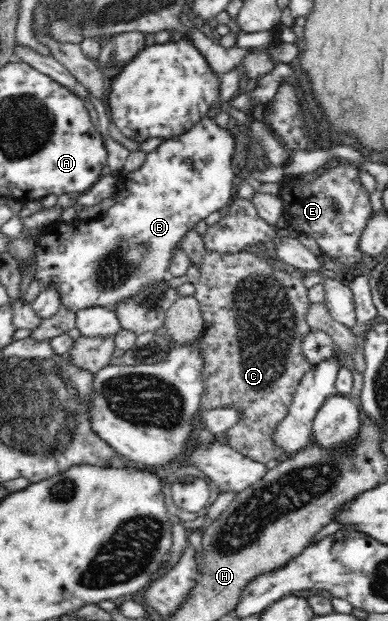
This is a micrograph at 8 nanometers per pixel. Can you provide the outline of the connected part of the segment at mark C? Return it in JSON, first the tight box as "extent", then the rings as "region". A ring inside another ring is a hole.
{"extent":[194,251,312,464],"region":[[[208,251],[199,269],[199,283],[195,286],[194,296],[204,318],[203,332],[196,343],[202,360],[200,373],[204,386],[200,409],[238,410],[236,423],[226,430],[223,438],[239,454],[261,464],[277,460],[283,454],[287,456],[289,453],[275,443],[273,434],[289,414],[289,406],[302,375],[312,367],[303,351],[303,340],[312,330],[307,323],[310,310],[308,290],[301,279],[288,275],[289,272],[285,270],[275,270],[267,264],[266,257],[259,258],[255,254],[242,251],[223,256]]]}

